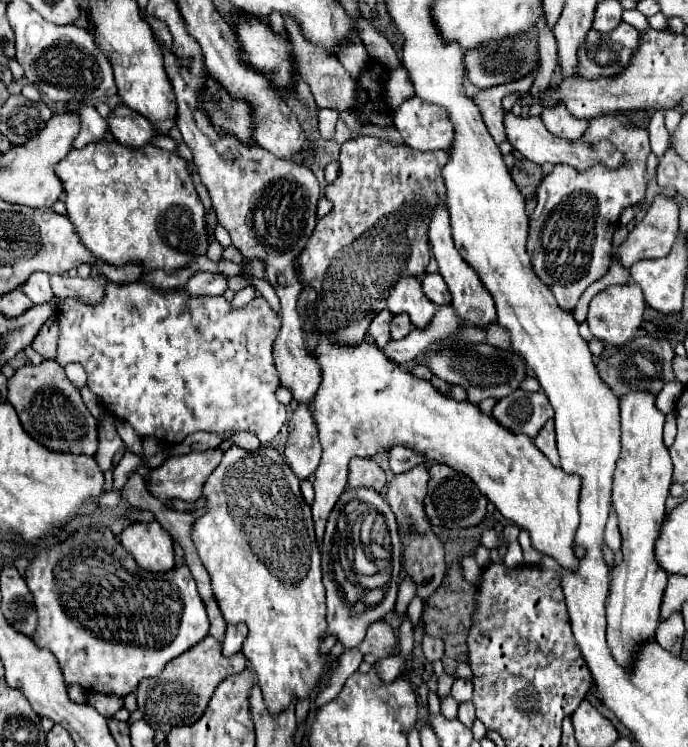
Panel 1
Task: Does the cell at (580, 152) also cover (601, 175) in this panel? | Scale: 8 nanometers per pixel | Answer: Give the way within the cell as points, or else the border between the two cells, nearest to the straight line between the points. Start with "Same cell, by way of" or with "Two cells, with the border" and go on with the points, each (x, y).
Two cells, with the border (556, 166), (557, 164), (566, 164), (575, 167), (577, 170), (586, 170), (595, 162), (604, 162), (608, 167), (616, 168), (621, 165), (623, 158)

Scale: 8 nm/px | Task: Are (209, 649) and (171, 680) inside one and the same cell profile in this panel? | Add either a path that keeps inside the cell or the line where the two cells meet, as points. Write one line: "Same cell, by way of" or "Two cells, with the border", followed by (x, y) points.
Same cell, by way of (195, 670)

